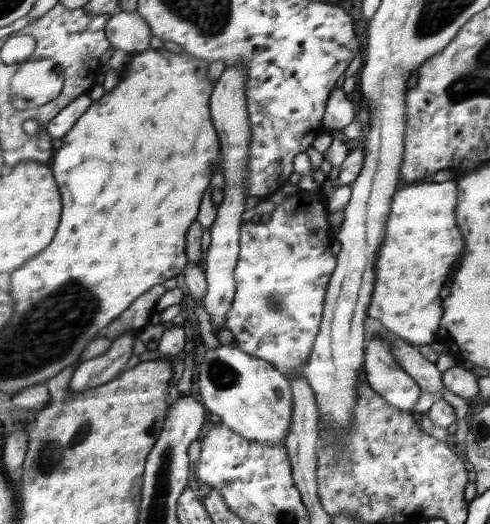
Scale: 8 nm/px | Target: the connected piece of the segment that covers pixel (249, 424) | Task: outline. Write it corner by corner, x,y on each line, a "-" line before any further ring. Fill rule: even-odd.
219,345
208,349
198,371
200,397
206,409
219,415
220,423
260,444
284,444
293,423
293,393
288,379
274,366
238,347

